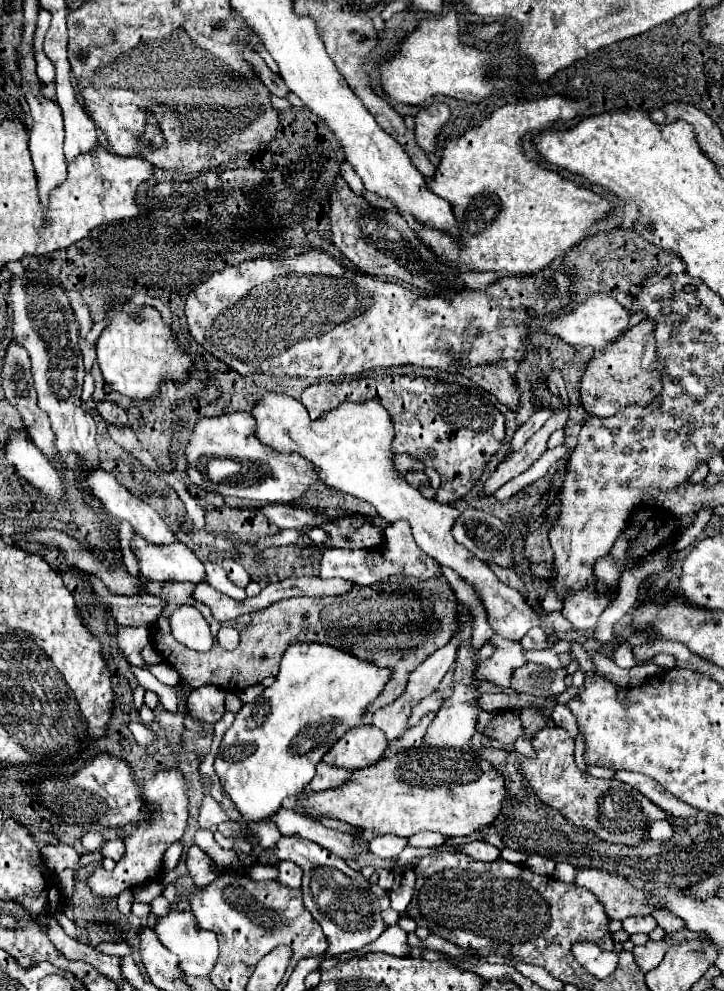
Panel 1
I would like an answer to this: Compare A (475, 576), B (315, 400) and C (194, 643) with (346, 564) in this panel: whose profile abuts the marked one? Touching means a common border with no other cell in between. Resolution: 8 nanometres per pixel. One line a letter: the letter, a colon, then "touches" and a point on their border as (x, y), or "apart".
A: touches (415, 540)
B: apart
C: apart

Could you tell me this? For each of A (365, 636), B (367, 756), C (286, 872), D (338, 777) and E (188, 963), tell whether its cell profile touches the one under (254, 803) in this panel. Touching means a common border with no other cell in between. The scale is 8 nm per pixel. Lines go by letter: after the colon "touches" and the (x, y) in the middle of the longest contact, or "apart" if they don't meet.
A: touches (346, 653)
B: touches (339, 738)
C: apart
D: touches (314, 775)
E: apart

